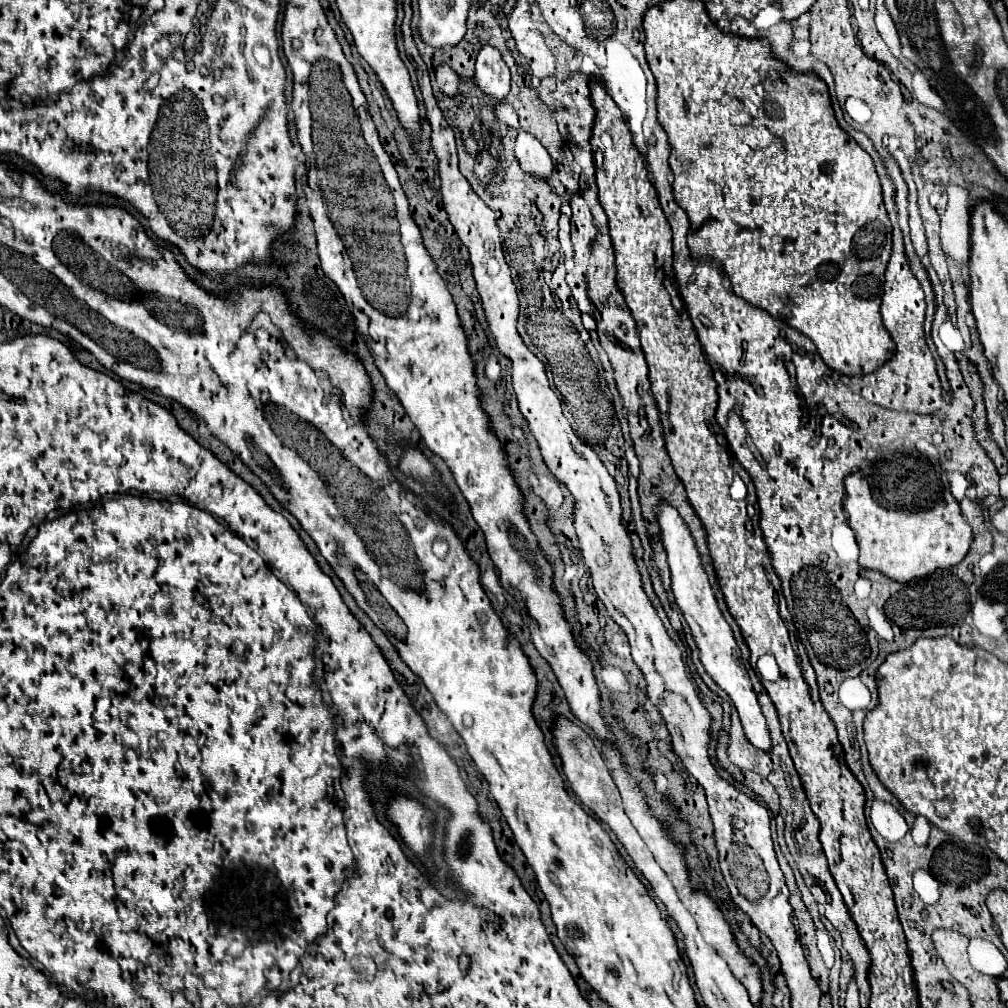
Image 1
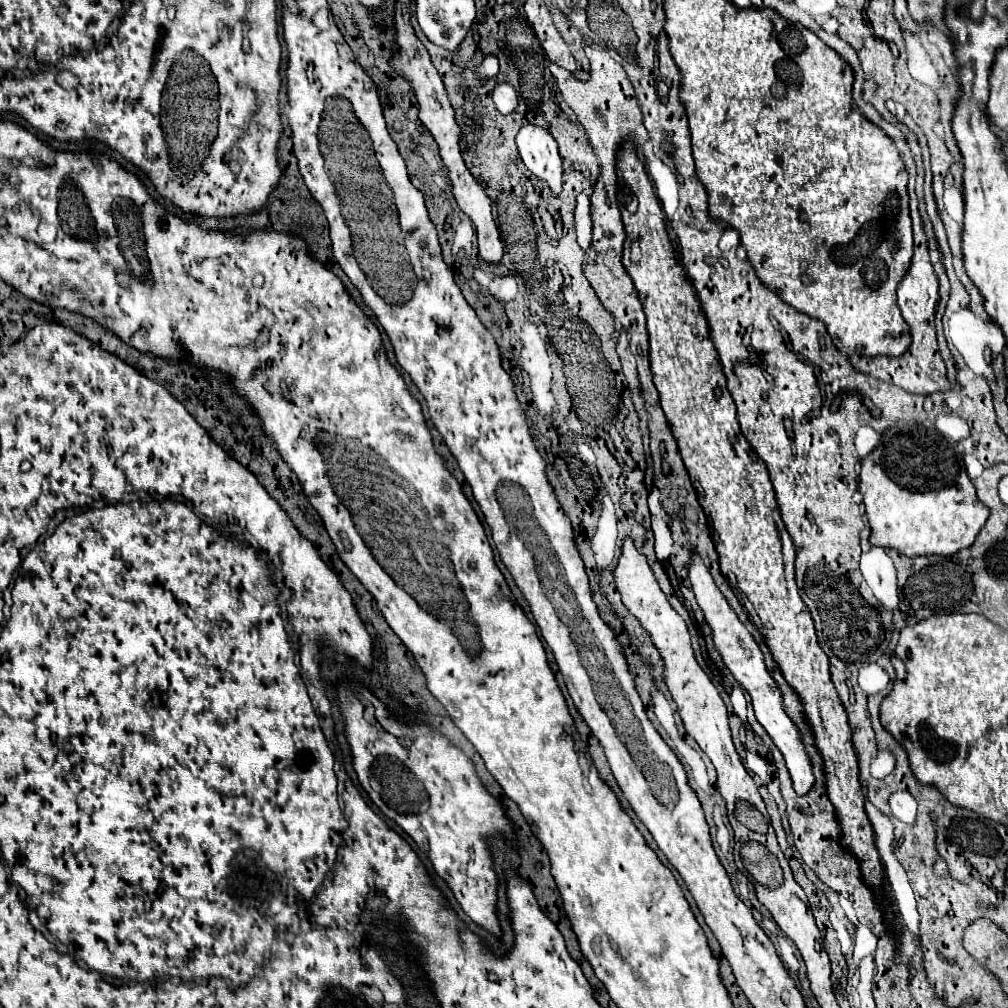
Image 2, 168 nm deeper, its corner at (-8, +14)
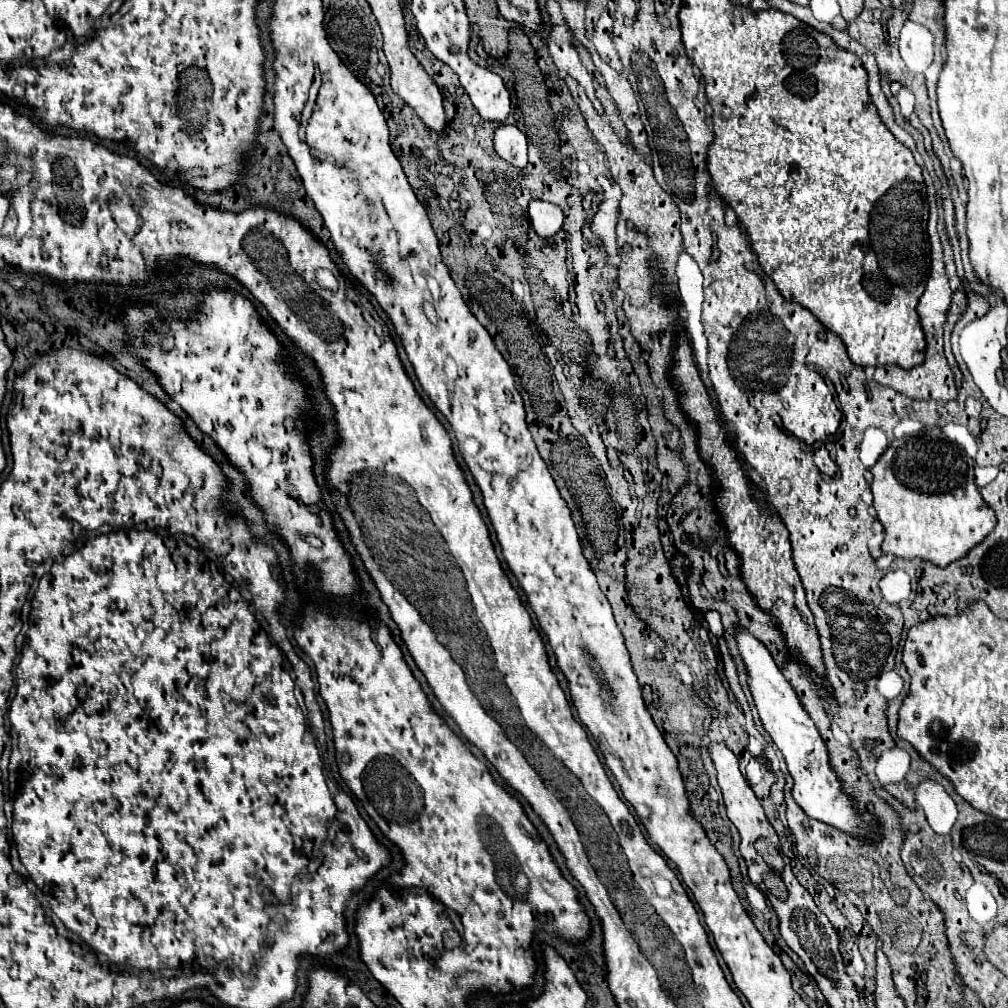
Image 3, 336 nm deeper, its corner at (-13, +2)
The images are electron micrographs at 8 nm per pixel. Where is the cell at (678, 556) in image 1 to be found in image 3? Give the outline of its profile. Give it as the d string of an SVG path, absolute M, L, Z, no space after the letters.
M747 632L737 634L737 644L741 650L743 662L747 666L747 672L749 672L749 688L751 688L755 706L759 710L763 728L769 732L775 746L781 750L783 758L787 762L789 774L795 780L793 798L797 800L797 804L807 812L809 818L825 822L825 824L853 836L859 842L877 844L883 838L879 818L869 810L859 810L855 800L843 792L843 784L839 782L839 776L829 762L827 746L825 746L817 726L811 722L797 692L793 690L793 686L783 678L779 666L771 658L769 650Z

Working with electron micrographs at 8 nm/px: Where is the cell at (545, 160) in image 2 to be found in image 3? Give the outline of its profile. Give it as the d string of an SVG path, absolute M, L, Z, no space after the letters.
M533 200L529 204L528 214L532 228L542 238L551 238L555 230L563 226L563 212L555 204L535 203Z

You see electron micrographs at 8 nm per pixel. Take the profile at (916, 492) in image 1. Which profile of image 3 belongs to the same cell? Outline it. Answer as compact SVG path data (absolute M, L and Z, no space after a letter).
M937 426L891 442L871 468L873 506L885 526L883 552L929 560L941 568L967 556L997 524L995 512L979 494L973 468L975 460L949 442Z

